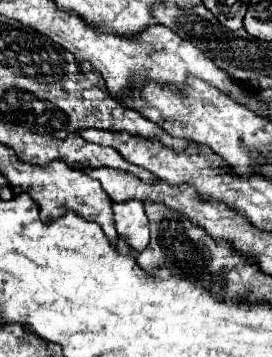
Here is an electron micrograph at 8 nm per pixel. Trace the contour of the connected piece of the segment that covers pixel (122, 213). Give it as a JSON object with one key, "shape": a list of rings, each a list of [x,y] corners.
{"shape":[[[127,200],[127,202],[113,202],[113,220],[115,230],[123,236],[133,250],[141,252],[149,244],[149,220],[143,210],[141,200]]]}

